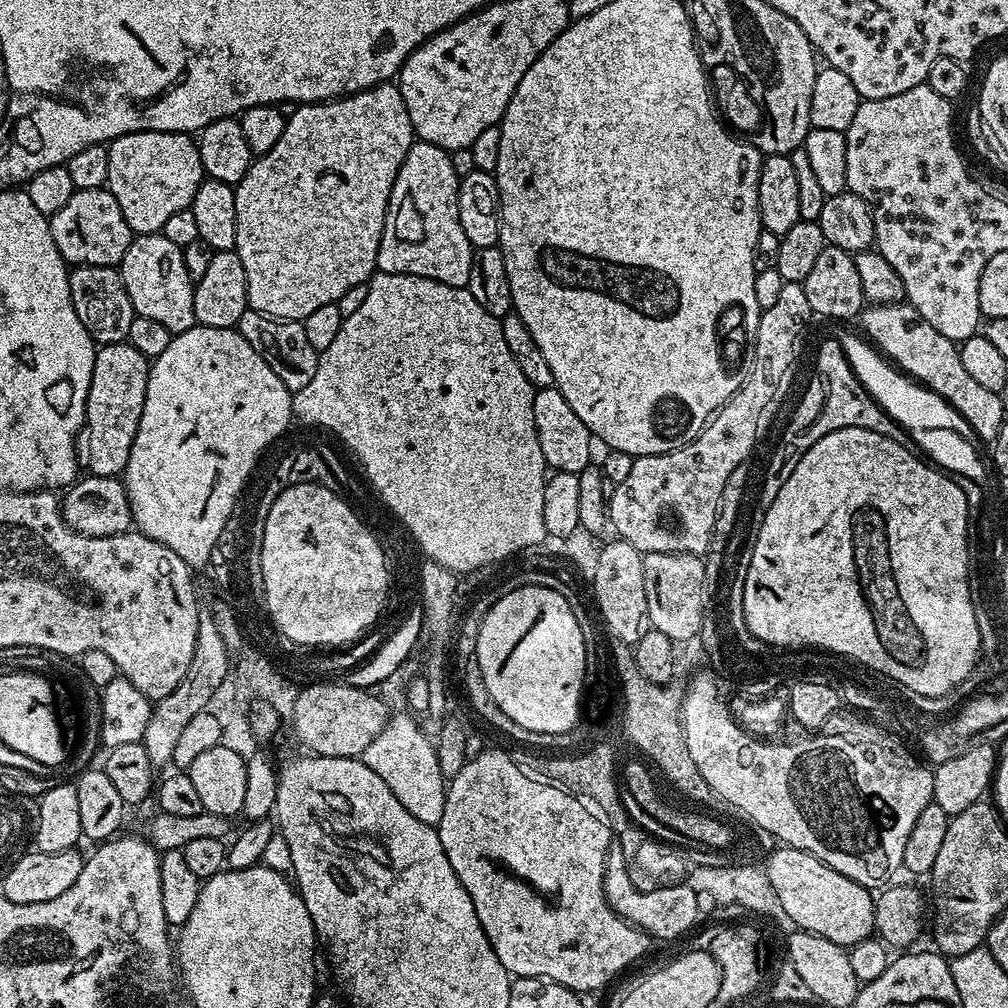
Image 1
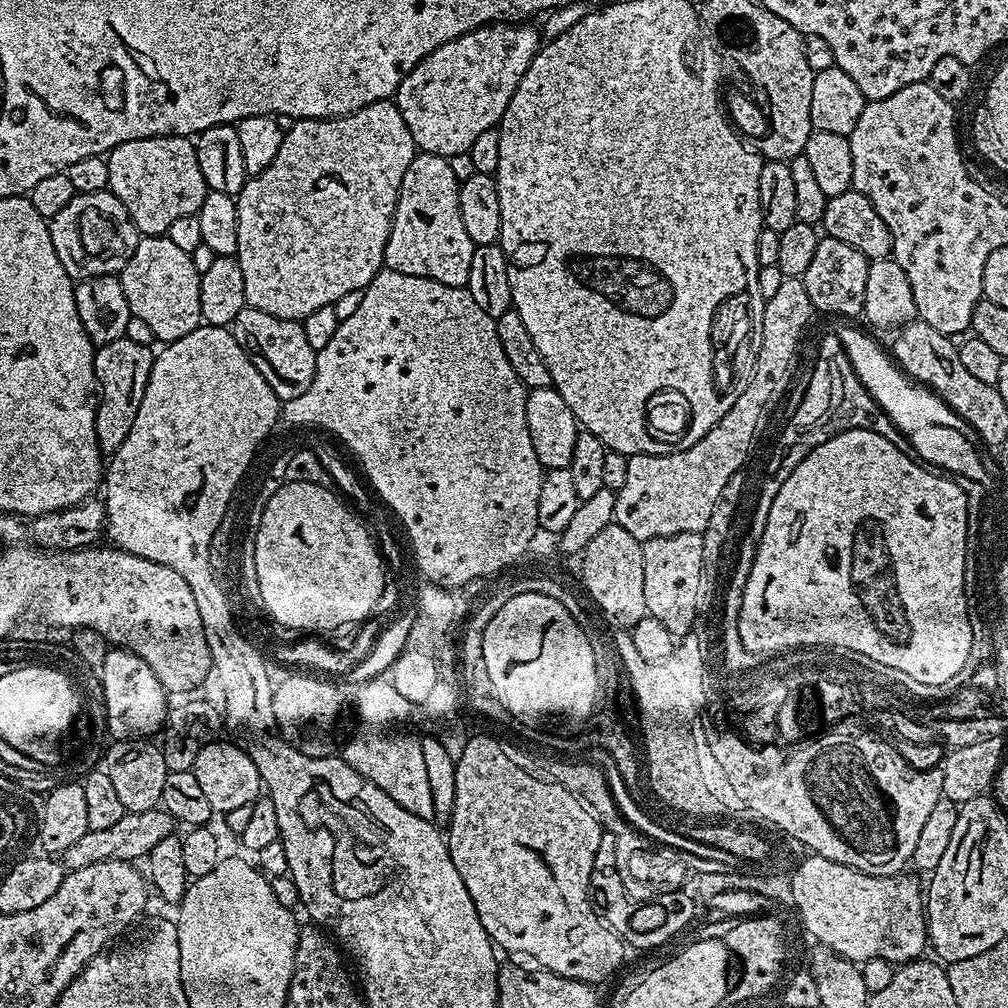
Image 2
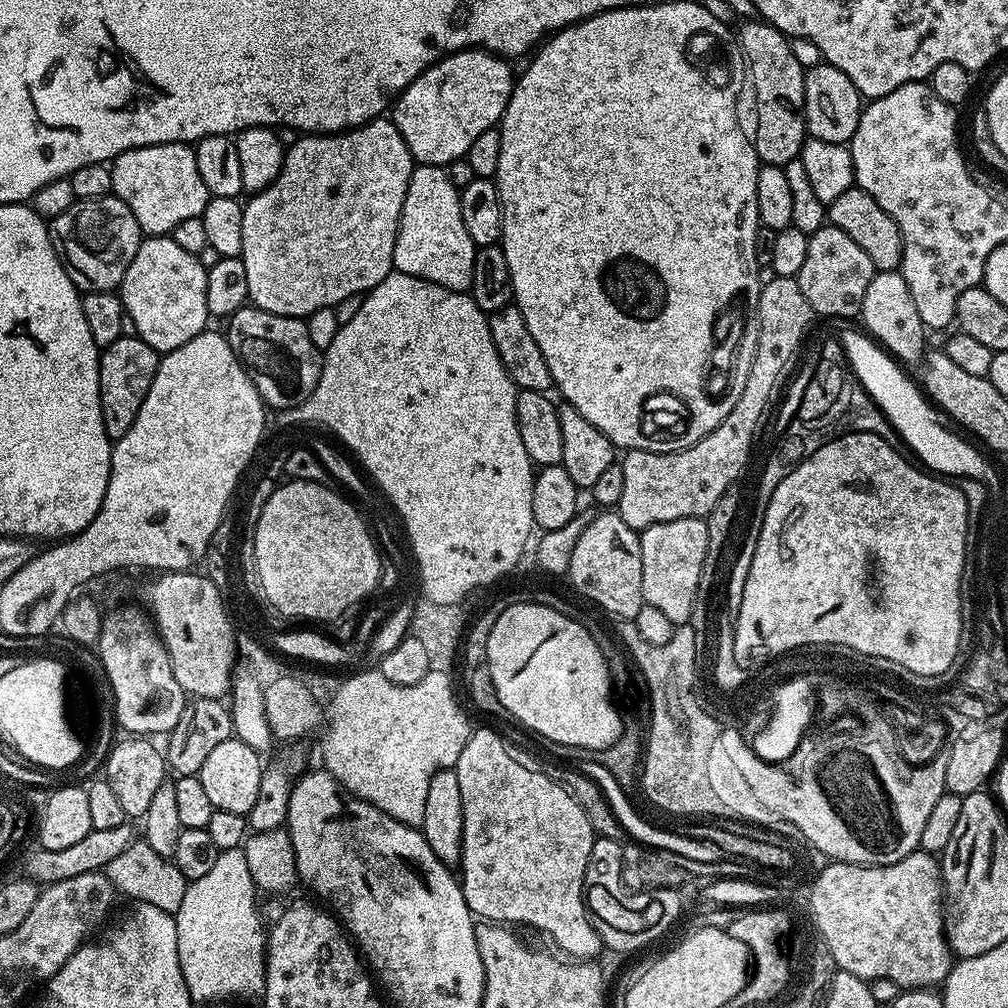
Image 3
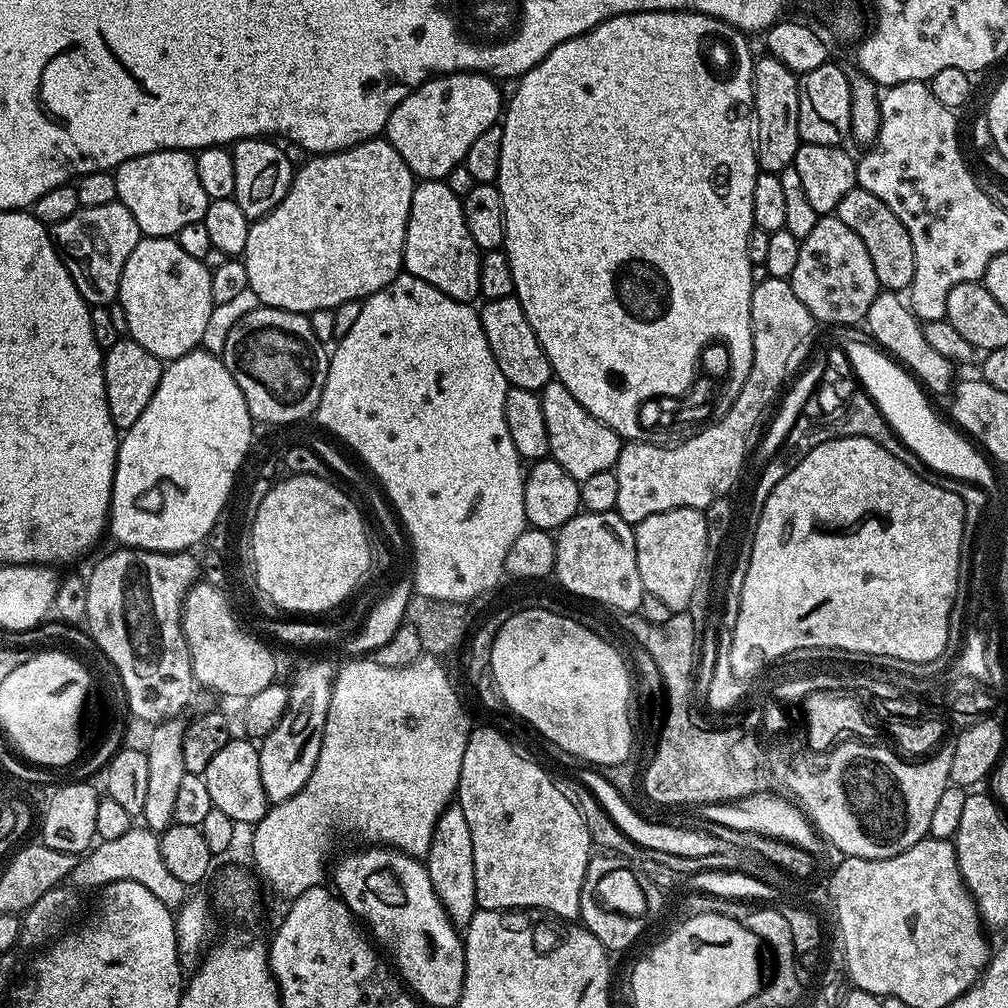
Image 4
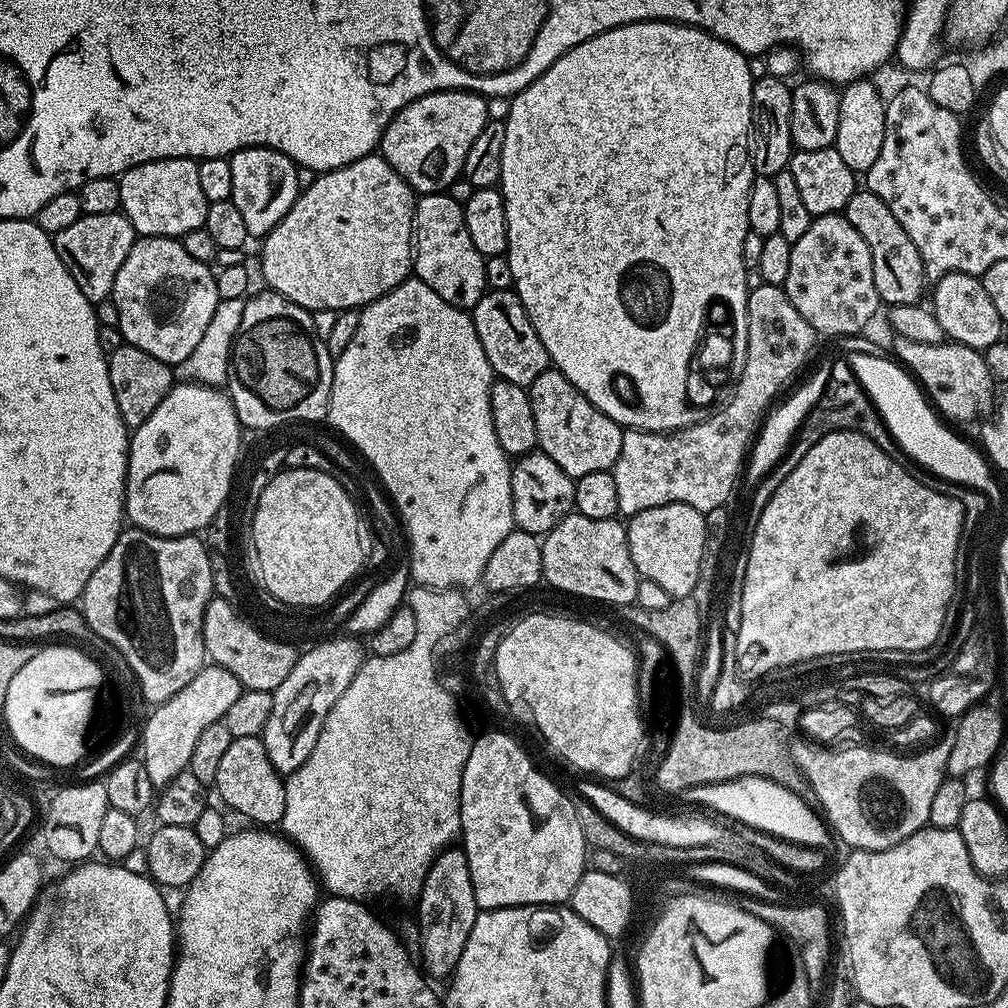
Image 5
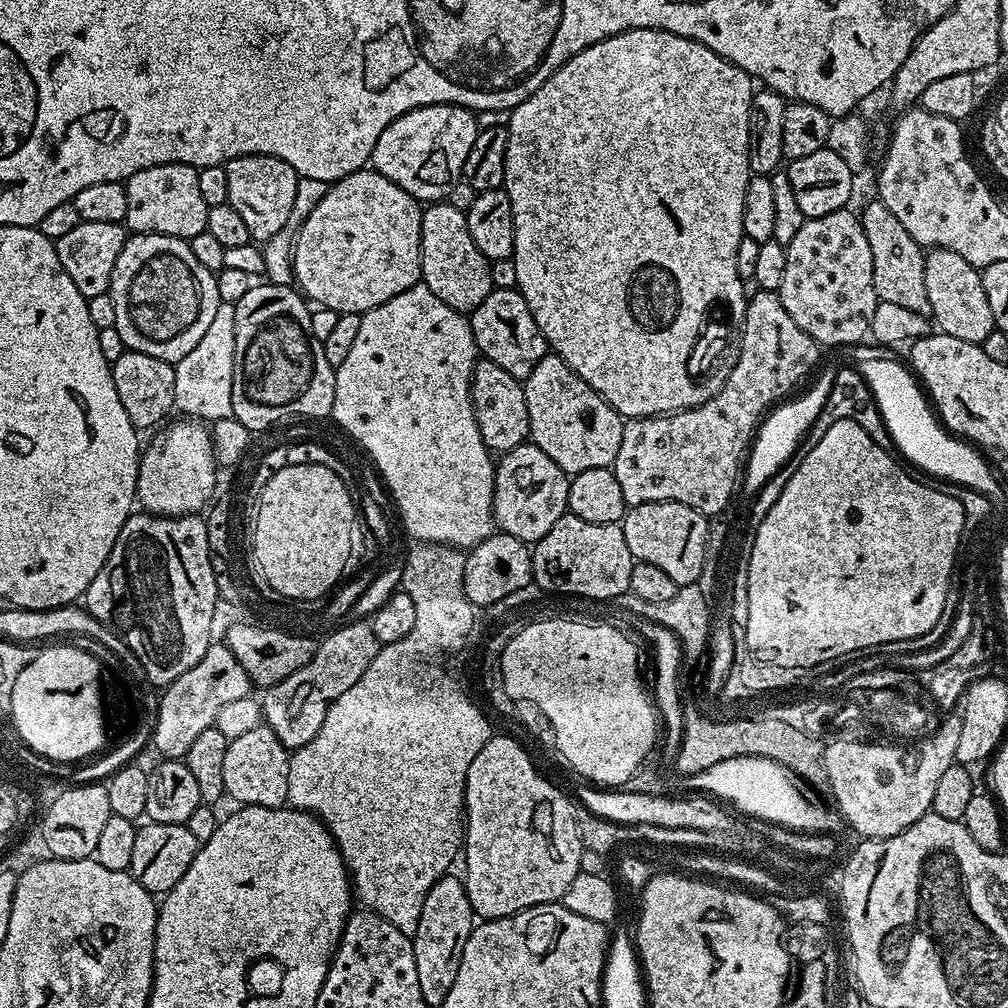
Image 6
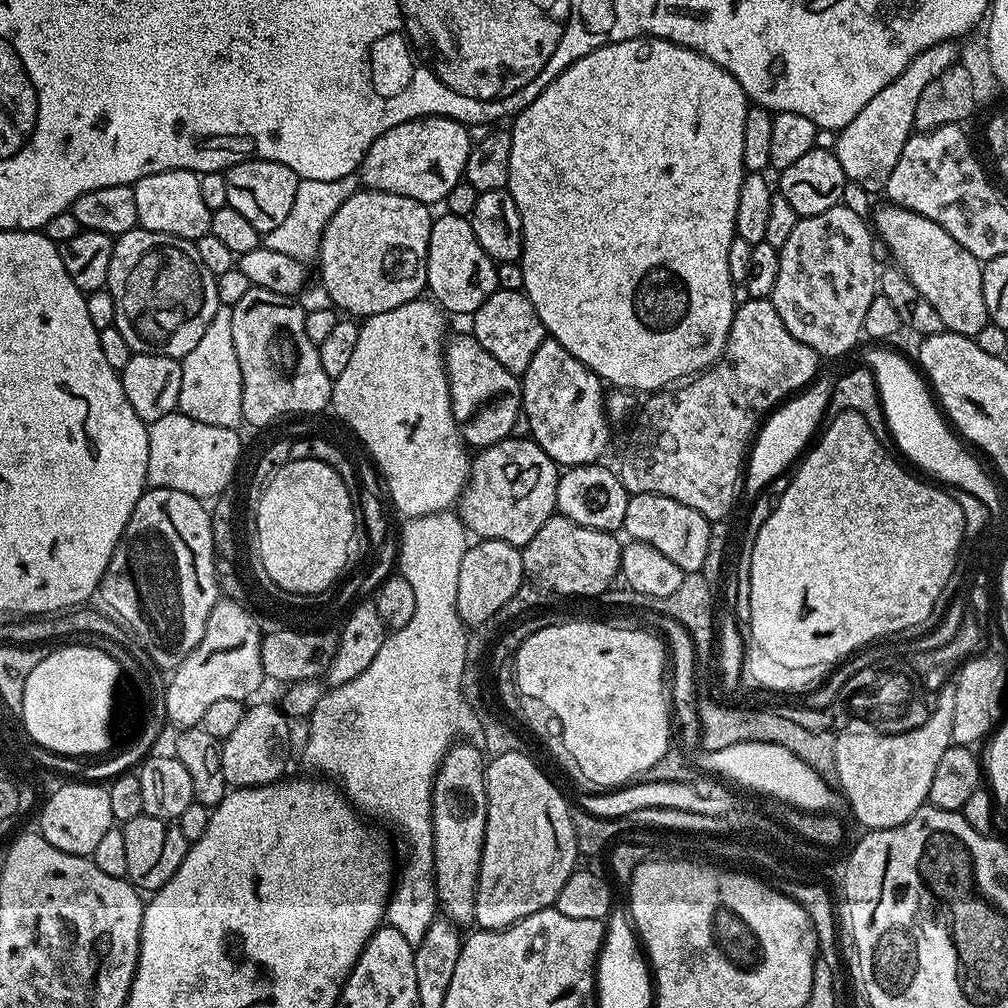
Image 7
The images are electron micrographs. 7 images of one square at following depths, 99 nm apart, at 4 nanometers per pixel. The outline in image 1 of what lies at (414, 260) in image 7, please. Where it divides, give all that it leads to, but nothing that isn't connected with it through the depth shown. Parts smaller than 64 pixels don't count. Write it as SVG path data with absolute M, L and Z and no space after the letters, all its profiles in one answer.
M381 82L372 88L354 92L351 96L341 96L334 100L321 100L318 104L302 104L294 111L292 117L285 119L282 138L270 146L270 150L257 155L246 170L239 184L235 185L236 221L238 222L238 238L235 251L242 258L242 270L246 270L246 286L248 287L248 306L253 312L261 312L264 316L272 316L276 320L299 320L303 322L310 313L318 310L318 306L335 304L346 294L346 290L354 290L354 286L367 284L377 271L376 259L378 246L382 242L382 230L386 222L386 210L390 202L390 190L394 186L394 178L398 178L398 170L412 149L414 133L410 114L406 114L406 102L402 102L399 87L392 82Z

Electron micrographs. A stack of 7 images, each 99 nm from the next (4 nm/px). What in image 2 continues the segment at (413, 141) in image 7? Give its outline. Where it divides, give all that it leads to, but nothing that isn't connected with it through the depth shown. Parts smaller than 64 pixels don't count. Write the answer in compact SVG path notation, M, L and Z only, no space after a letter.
M493 22L462 34L438 46L438 50L426 54L426 58L422 58L422 62L418 62L418 66L414 66L406 78L402 78L394 103L419 151L447 157L469 152L482 130L490 130L499 125L506 106L510 106L510 98L514 98L518 82L522 82L522 74L526 74L530 62L542 47L538 29L531 28L528 22L516 23L520 24Z

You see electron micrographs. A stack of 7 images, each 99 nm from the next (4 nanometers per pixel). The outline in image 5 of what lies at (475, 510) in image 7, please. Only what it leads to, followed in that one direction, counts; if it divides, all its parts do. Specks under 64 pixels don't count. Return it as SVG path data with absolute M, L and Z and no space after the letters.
M533 450L519 457L512 464L512 501L516 528L540 538L548 533L562 517L573 511L576 502L576 486L573 477L567 476L562 466L554 462L554 458L550 458L542 451Z

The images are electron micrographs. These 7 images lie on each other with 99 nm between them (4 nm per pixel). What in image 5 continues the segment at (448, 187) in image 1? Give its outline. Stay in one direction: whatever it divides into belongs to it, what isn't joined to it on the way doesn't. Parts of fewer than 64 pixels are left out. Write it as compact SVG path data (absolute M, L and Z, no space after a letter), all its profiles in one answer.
M447 191L425 192L416 201L416 218L414 221L414 276L415 279L426 282L438 298L450 302L455 308L471 310L488 288L484 262L486 257L474 250L474 242L470 242L470 230L466 230L464 205L450 198Z

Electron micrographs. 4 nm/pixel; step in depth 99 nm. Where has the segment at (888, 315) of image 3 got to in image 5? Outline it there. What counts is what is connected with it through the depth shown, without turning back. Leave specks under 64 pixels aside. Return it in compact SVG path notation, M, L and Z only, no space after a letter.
M897 339L895 343L895 359L915 377L941 417L949 421L972 420L979 412L987 413L993 407L994 381L990 370L986 370L983 351L955 342L926 346L922 342Z

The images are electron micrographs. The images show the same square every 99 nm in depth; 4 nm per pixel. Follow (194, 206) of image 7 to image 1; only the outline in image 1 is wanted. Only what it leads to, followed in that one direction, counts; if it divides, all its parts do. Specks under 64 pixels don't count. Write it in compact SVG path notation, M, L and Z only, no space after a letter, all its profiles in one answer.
M135 132L126 134L108 144L110 174L106 185L114 194L126 222L136 234L156 234L178 210L191 208L198 186L206 179L197 141L187 132Z

